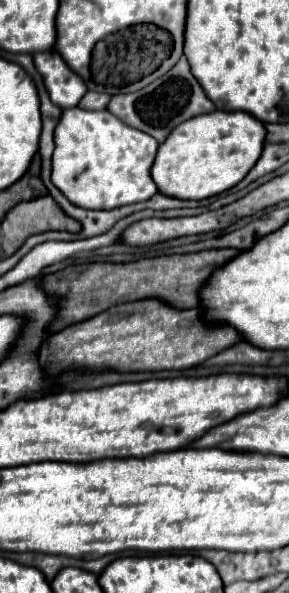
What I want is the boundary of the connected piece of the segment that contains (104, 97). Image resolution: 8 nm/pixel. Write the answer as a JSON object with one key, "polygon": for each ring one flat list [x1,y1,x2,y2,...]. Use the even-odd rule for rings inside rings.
{"polygon":[[90,91,82,97,80,101,80,107,82,109,90,109,90,111,100,111,100,109,106,109,108,107,108,101,110,101,110,95,108,93,96,93,96,91]]}

